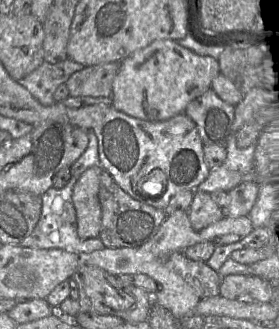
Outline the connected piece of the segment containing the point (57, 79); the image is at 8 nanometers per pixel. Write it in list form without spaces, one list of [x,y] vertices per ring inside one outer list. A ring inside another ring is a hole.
[[[69,58],[55,64],[44,61],[41,66],[17,82],[42,105],[49,106],[55,103],[53,95],[57,87],[66,83],[73,73],[84,67]]]

